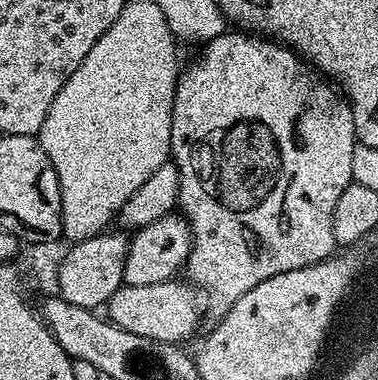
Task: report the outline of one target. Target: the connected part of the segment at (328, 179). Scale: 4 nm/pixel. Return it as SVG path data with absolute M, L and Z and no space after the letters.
M227 29L222 35L208 39L205 46L202 48L203 56L200 57L196 63L191 63L182 68L179 76L179 82L175 84L175 101L174 101L174 115L173 115L173 129L171 130L171 159L176 165L176 169L180 175L180 191L178 200L178 210L181 212L187 224L191 227L191 238L193 240L191 245L191 255L187 258L185 264L185 275L188 280L204 296L208 295L217 306L222 309L230 308L232 303L235 303L241 297L245 297L245 293L249 293L249 289L253 289L257 285L261 285L261 281L269 281L269 277L277 277L277 273L289 273L293 269L301 269L302 267L309 267L314 263L319 263L322 259L332 258L333 252L336 250L337 244L333 237L333 209L337 209L337 201L341 197L341 193L345 193L345 189L352 182L352 160L353 151L357 144L355 137L355 130L353 129L353 113L351 112L351 105L346 98L320 72L312 69L296 52L292 51L290 47L278 42L272 41L270 38L264 37L258 33L248 33L243 29Z

